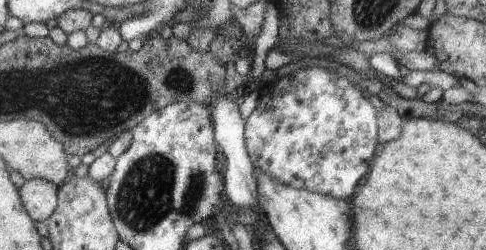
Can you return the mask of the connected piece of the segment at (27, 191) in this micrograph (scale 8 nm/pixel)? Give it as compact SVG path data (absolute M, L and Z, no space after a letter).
M30 179L20 188L28 214L37 221L46 222L52 217L56 206L58 186L47 179Z

